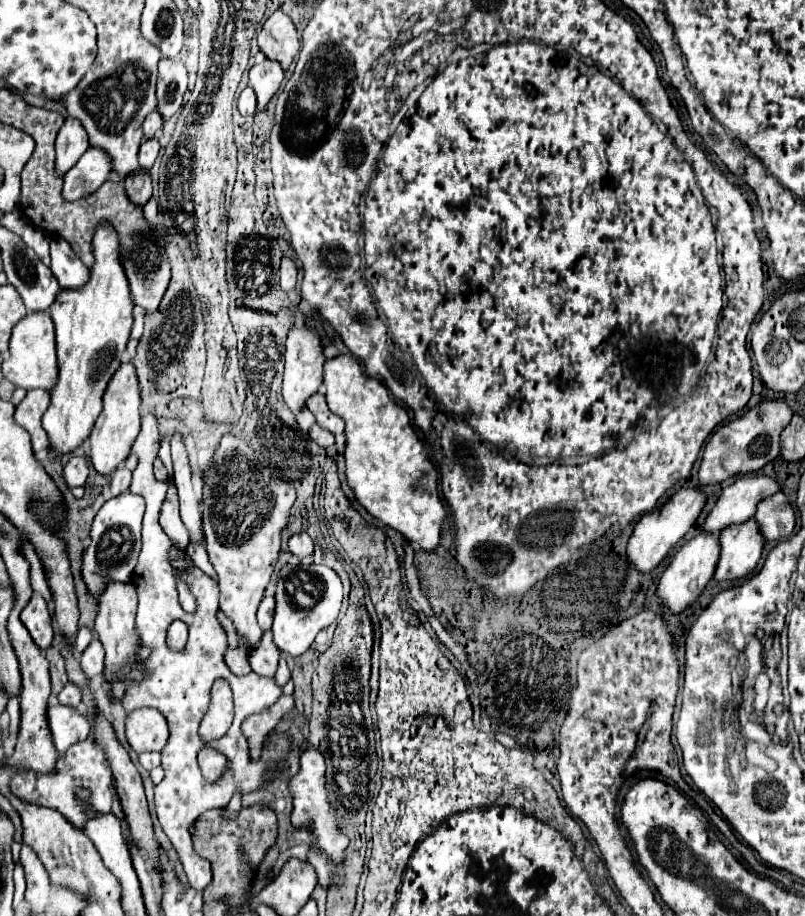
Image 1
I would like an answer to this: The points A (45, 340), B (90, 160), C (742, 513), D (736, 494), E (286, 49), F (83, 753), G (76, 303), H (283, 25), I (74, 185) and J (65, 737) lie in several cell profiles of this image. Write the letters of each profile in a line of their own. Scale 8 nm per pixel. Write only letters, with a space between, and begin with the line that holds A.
A
B I
C D
E H
F
G
J

